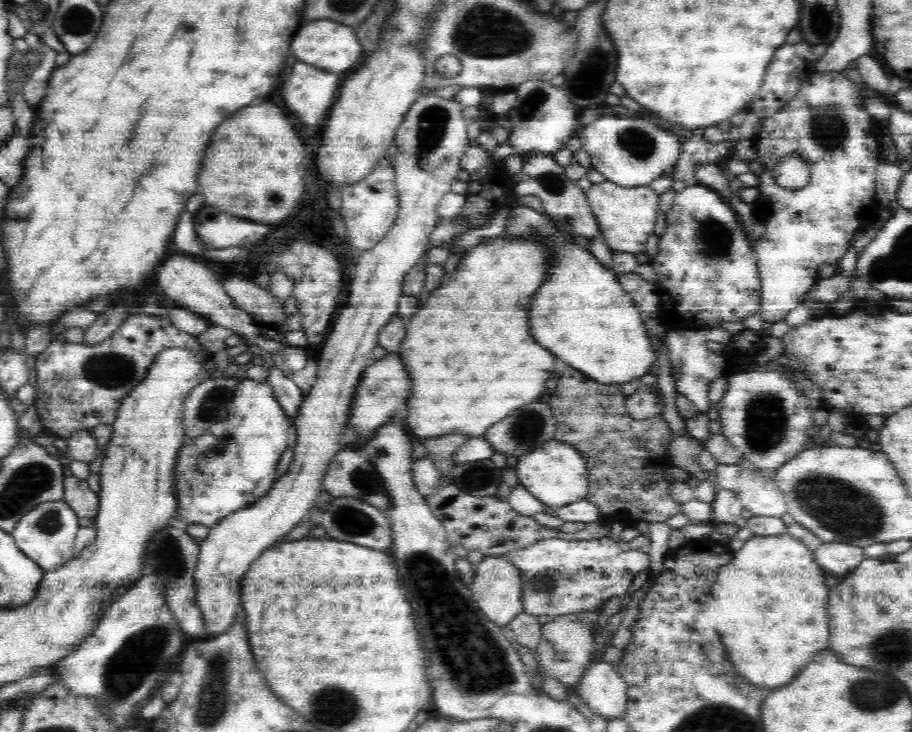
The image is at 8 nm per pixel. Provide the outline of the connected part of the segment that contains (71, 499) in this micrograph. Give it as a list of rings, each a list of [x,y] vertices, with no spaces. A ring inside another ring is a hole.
[[[75,476],[64,479],[64,499],[80,518],[95,519],[99,509],[99,494],[92,492],[87,480],[79,480]]]

